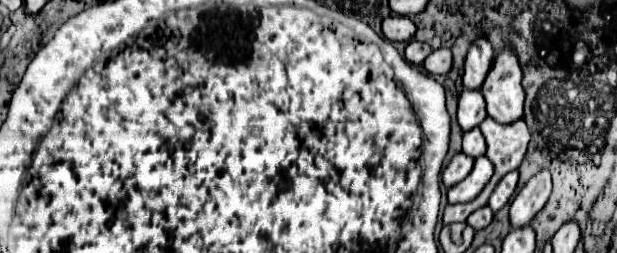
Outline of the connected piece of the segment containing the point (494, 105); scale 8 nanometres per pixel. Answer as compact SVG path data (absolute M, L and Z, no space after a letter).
M505 47L493 61L493 67L481 87L487 101L487 113L503 125L523 119L525 91L521 87L521 67L515 51Z

